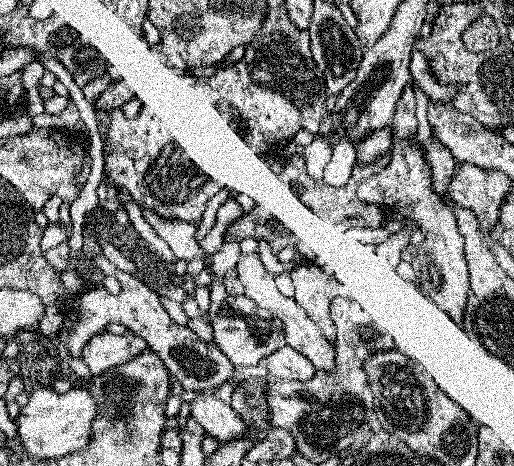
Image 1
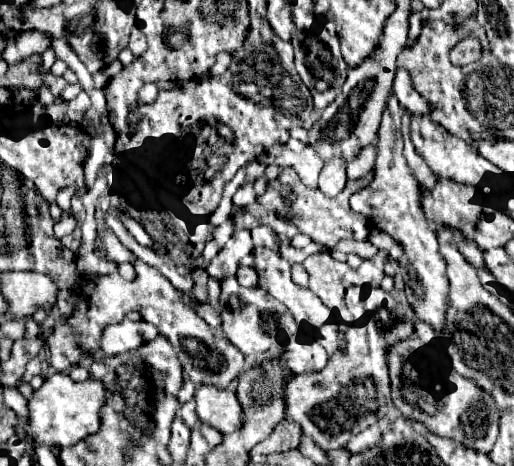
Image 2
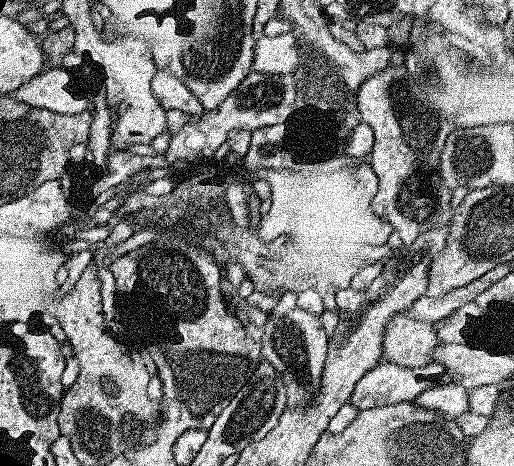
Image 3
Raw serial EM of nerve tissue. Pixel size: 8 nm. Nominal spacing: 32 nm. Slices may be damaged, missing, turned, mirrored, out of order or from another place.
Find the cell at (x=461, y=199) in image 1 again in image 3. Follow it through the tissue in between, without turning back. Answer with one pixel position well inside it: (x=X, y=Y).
(x=407, y=342)

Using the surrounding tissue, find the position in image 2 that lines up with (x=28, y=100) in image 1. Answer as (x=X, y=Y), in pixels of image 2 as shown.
(x=39, y=90)

